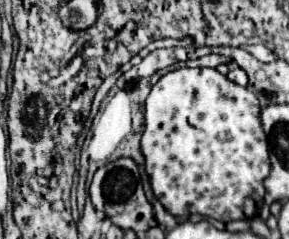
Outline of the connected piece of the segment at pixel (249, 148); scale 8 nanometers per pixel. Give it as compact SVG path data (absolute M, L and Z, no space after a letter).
M178 68L166 76L160 78L158 84L152 86L150 96L146 98L146 130L142 134L142 152L146 156L146 172L150 174L150 184L154 190L154 196L164 204L164 208L174 216L190 216L190 214L202 214L208 218L216 218L222 222L238 220L238 218L252 218L258 214L262 202L264 202L264 186L262 180L270 174L270 160L268 160L268 140L260 126L260 106L256 102L256 96L234 82L230 82L226 76L222 76L218 70L212 68Z

